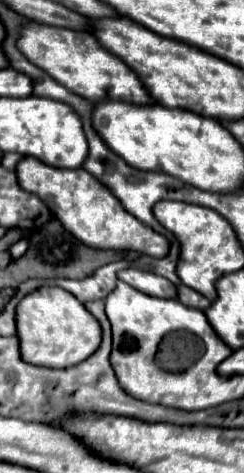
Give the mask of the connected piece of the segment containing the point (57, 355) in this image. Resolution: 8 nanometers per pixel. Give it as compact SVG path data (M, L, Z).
M43 286L43 288L27 294L19 302L19 306L17 306L17 336L21 340L21 356L29 364L47 366L47 368L69 368L69 366L83 362L99 348L101 326L99 326L97 318L91 312L87 312L87 308L77 298L71 298L71 294L67 294L67 290Z

